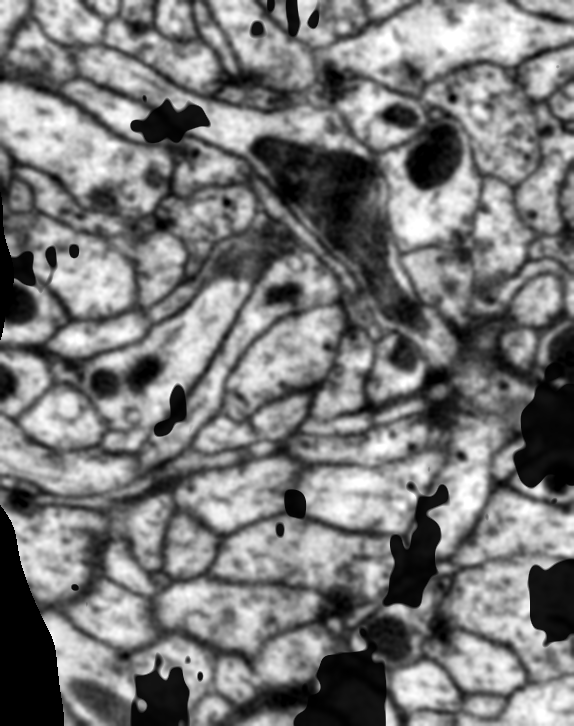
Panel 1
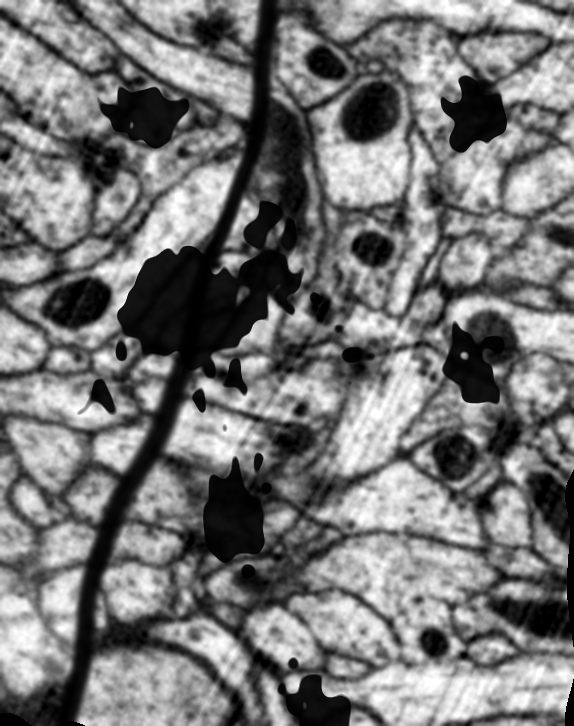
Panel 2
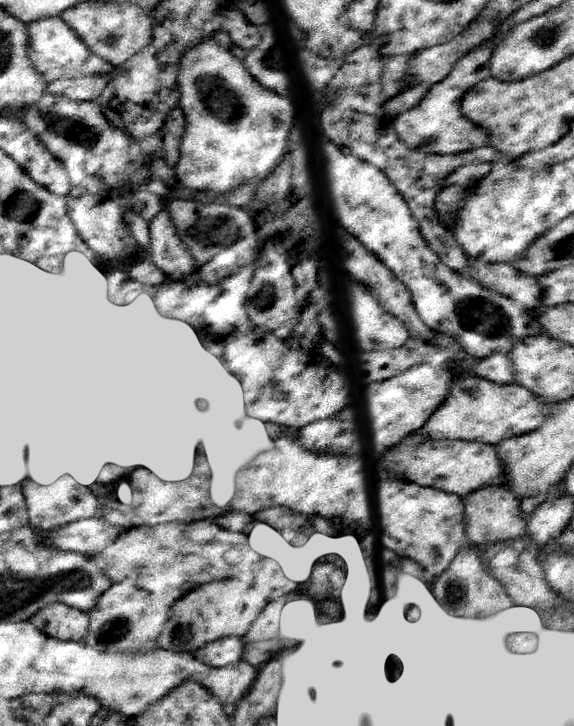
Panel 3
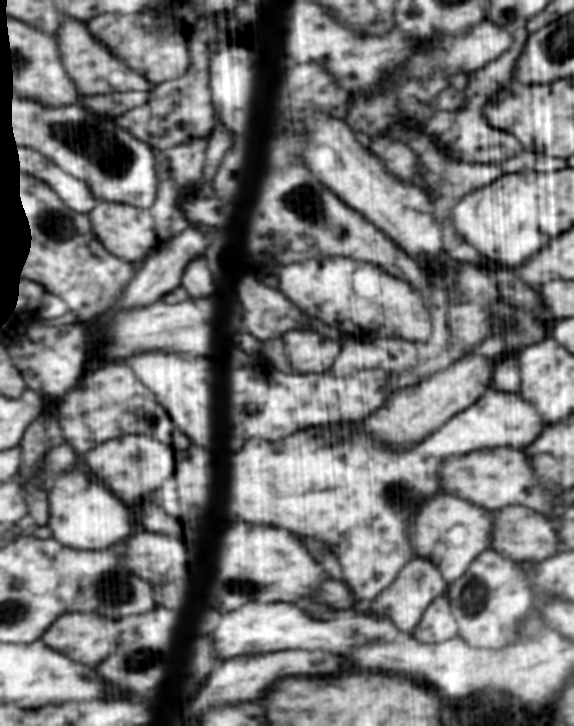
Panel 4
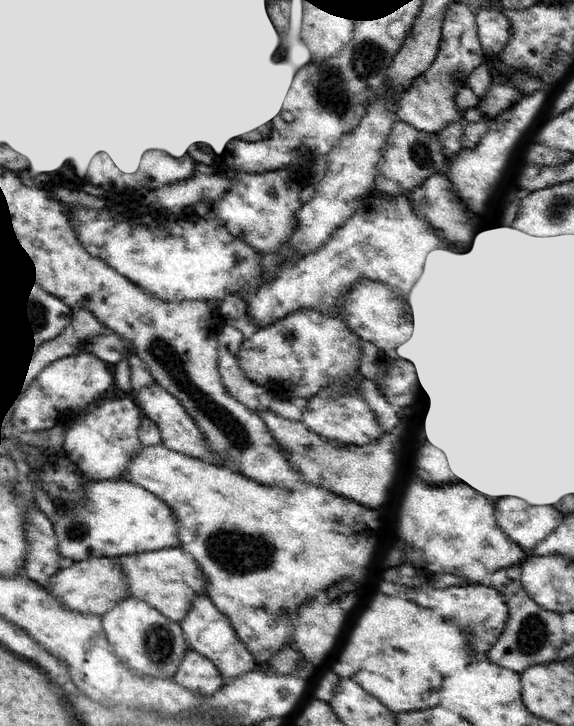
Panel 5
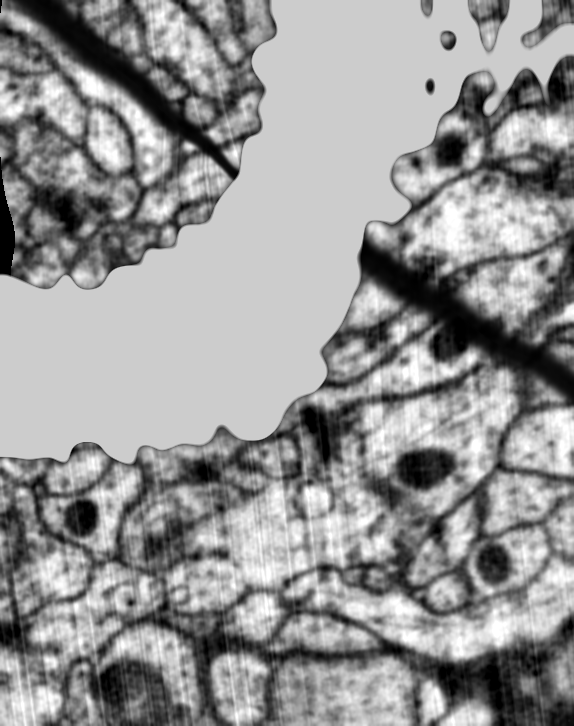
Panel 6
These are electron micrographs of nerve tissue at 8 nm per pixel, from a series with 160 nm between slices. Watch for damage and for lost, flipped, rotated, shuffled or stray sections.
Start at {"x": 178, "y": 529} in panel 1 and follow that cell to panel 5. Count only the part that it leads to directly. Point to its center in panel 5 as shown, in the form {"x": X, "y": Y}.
{"x": 91, "y": 586}

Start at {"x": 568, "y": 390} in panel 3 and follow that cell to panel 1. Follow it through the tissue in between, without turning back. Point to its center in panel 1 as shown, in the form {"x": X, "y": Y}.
{"x": 63, "y": 419}

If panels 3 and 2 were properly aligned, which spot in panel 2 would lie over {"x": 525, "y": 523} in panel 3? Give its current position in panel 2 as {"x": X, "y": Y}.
{"x": 44, "y": 512}

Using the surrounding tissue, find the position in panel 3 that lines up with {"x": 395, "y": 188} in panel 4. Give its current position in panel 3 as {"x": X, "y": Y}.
{"x": 368, "y": 188}

